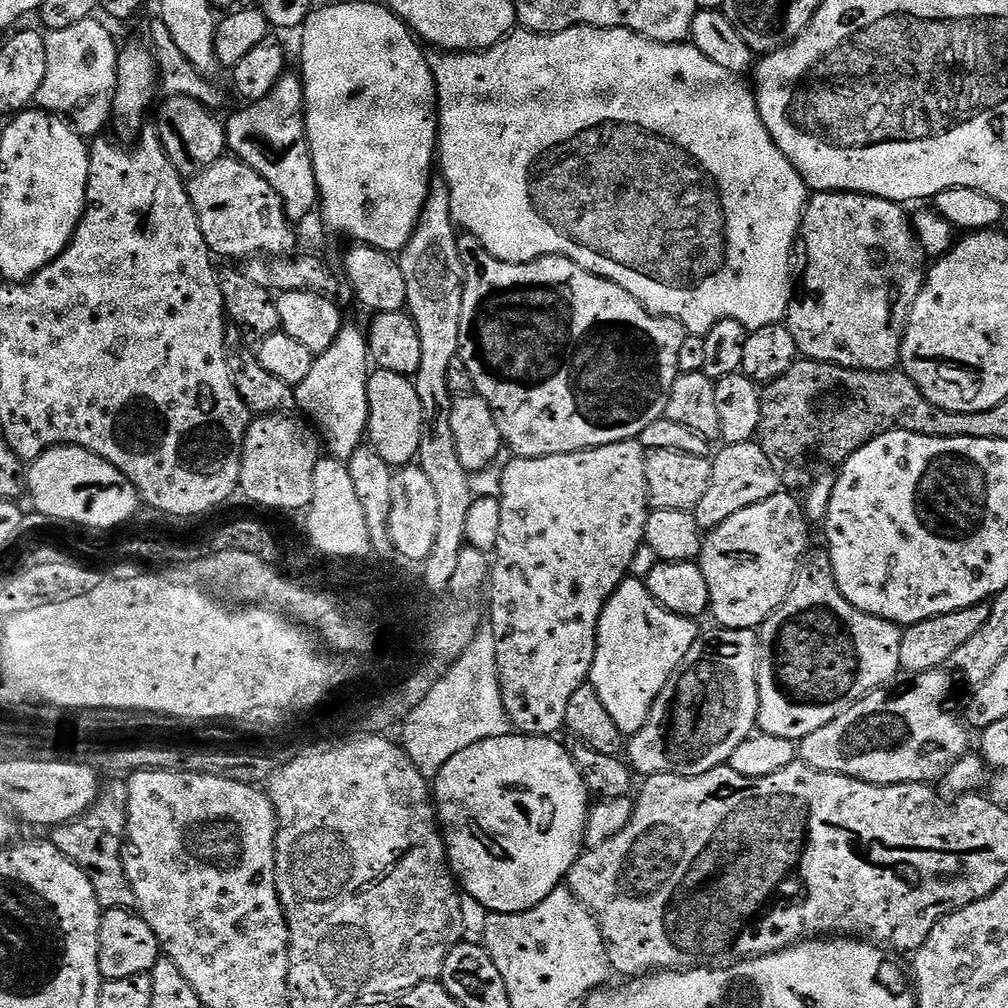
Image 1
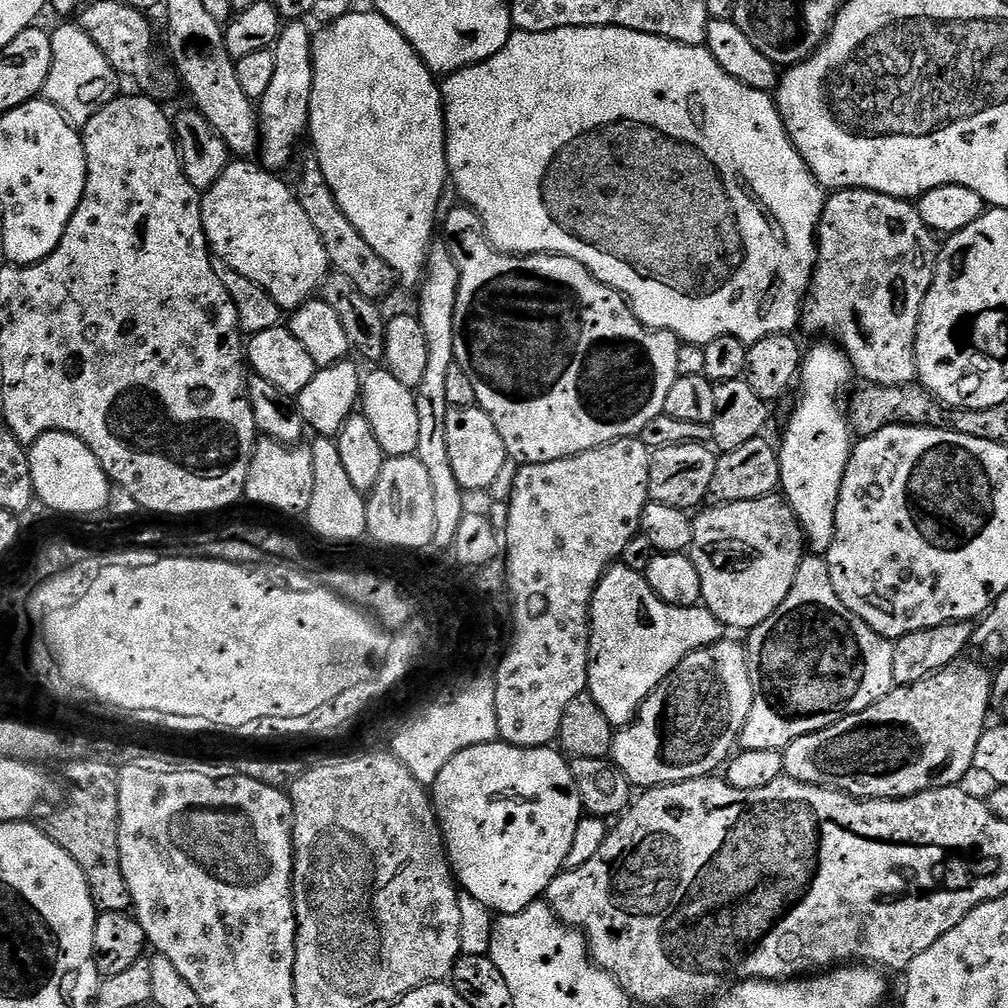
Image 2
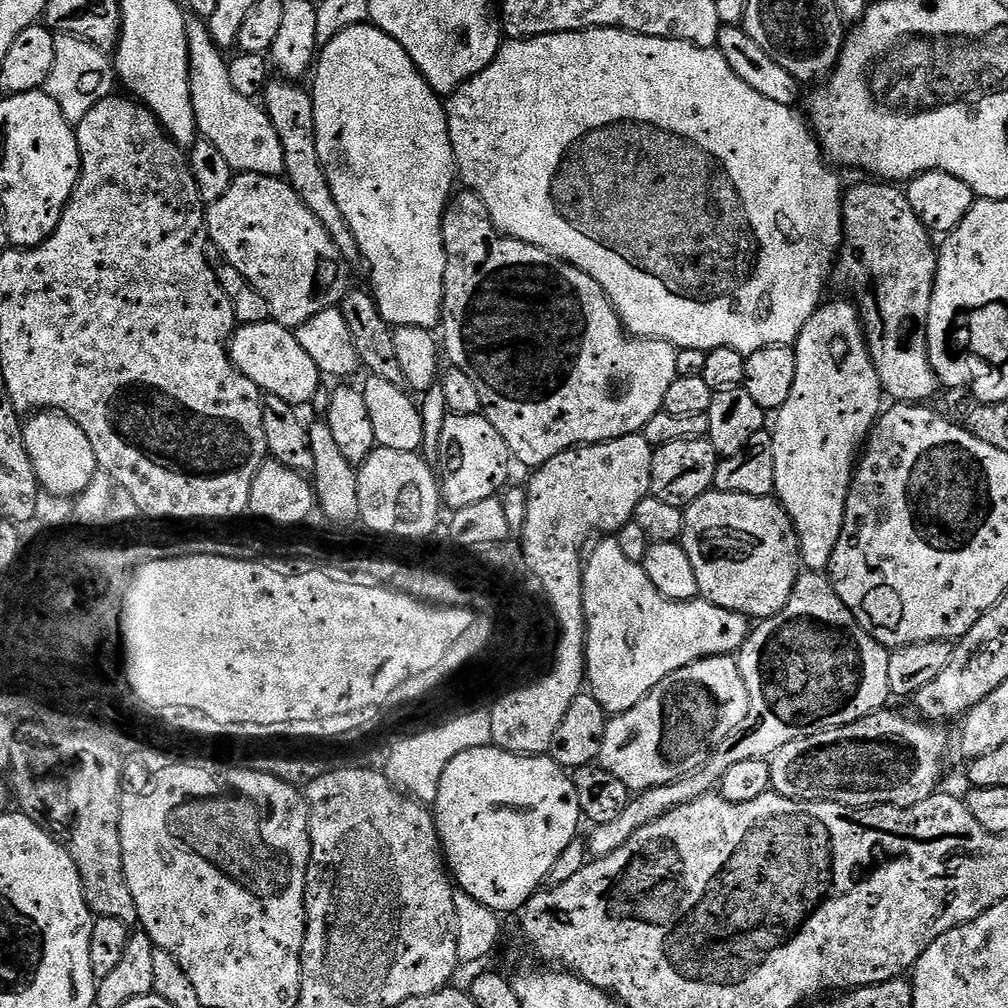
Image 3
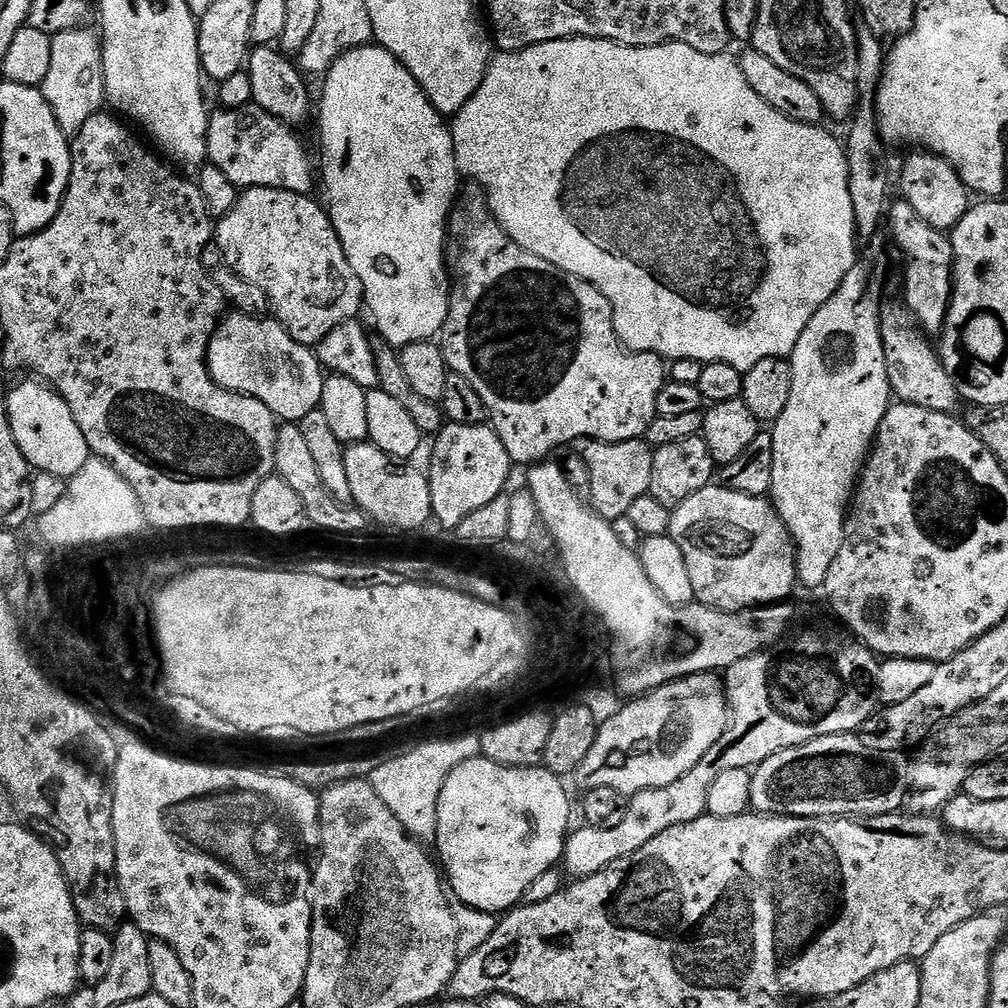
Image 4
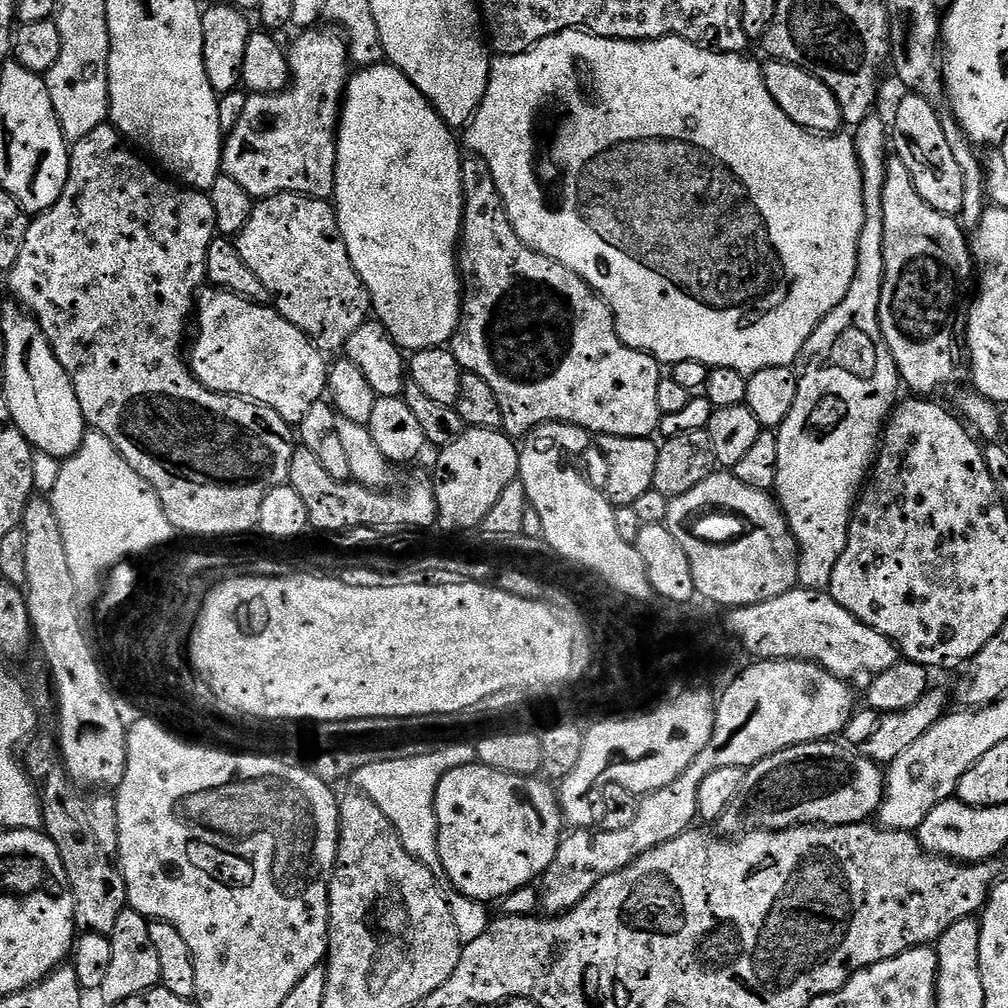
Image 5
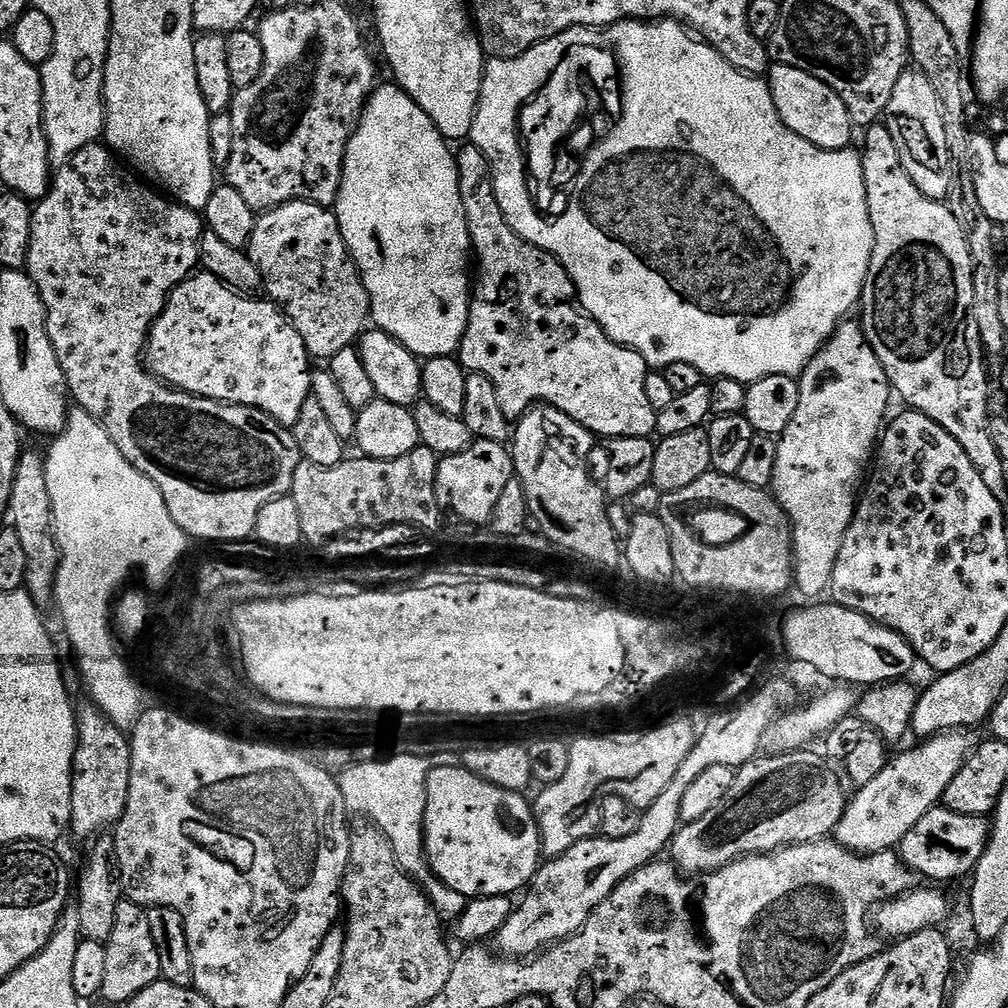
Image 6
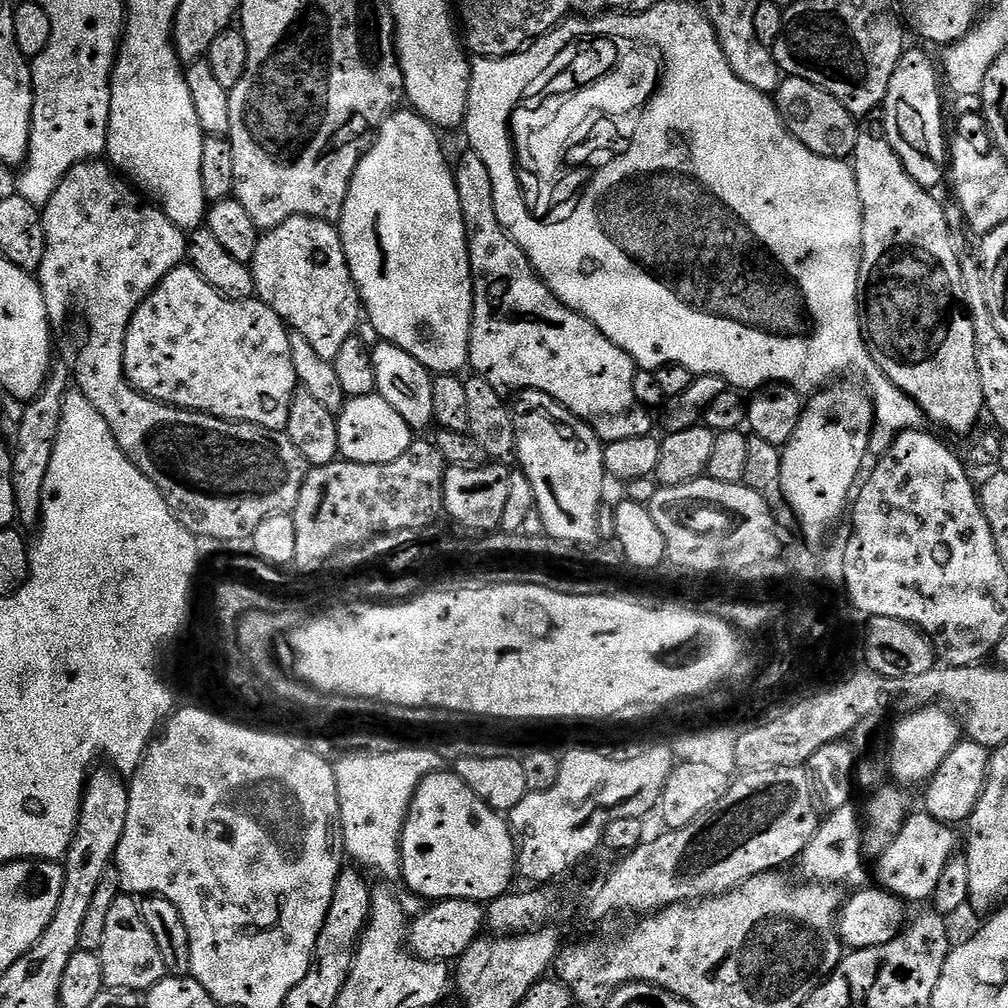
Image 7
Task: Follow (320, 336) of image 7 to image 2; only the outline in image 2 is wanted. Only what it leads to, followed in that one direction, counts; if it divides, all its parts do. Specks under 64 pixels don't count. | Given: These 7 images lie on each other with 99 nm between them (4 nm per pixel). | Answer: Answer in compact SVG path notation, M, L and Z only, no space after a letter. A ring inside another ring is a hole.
M248 158L233 159L222 170L222 178L214 186L203 189L200 198L202 226L213 256L222 258L230 270L237 271L243 278L256 283L277 303L282 310L295 310L313 299L320 291L320 285L330 275L326 246L318 238L306 210L298 202L295 191L275 171L268 171L259 163L251 164Z

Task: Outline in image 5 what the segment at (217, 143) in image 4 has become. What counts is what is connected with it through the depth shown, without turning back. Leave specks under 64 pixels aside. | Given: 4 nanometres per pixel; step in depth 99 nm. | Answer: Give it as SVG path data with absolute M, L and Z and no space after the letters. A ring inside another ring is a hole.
M325 26L326 28L311 27L301 31L300 35L300 64L293 63L290 68L290 83L287 89L275 97L276 100L276 124L271 124L272 120L272 100L273 97L268 94L252 94L249 95L246 102L246 110L242 110L242 118L232 127L231 132L227 133L224 141L224 159L222 161L222 172L225 177L234 182L238 182L238 186L242 186L242 190L246 190L246 194L250 194L254 198L263 198L266 196L277 196L279 192L297 192L299 196L313 196L315 200L328 200L336 190L336 130L340 123L340 110L342 107L342 97L344 90L348 86L348 78L350 75L350 59L348 52L348 42L343 35L335 27Z

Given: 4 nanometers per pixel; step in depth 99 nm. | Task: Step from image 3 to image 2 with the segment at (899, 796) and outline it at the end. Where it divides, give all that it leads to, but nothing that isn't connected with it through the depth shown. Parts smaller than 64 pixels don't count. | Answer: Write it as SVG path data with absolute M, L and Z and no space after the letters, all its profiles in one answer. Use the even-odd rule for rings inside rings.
M961 658L955 664L950 664L942 671L930 674L913 684L893 687L892 692L886 694L886 698L874 702L874 706L870 706L858 714L850 714L839 720L834 726L826 726L826 730L806 734L802 738L790 742L787 748L783 749L784 775L803 784L813 784L819 788L833 788L836 792L845 792L848 796L855 796L857 800L901 800L903 796L916 796L919 792L930 792L934 788L951 788L959 785L960 779L967 772L973 771L972 763L974 762L974 754L978 750L978 742L990 724L988 707L991 706L992 700L994 701L993 673L991 671L988 673L982 665L975 664L974 661L968 659Z

